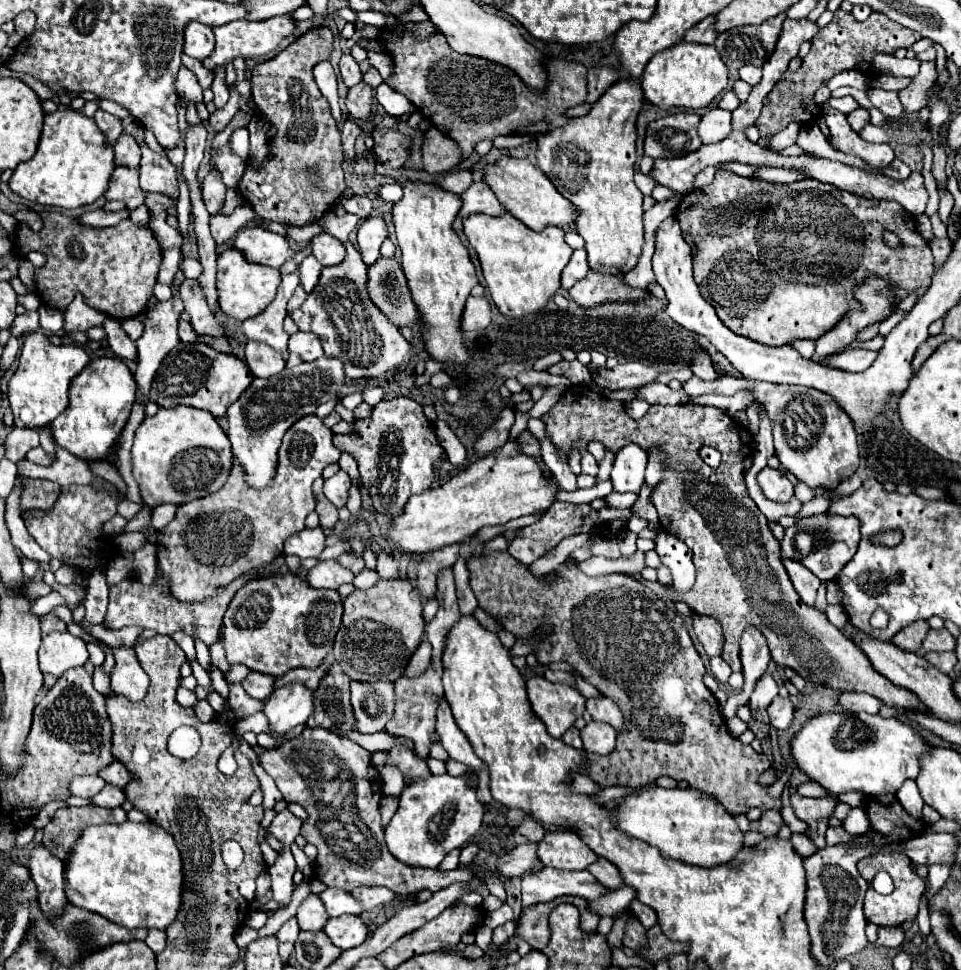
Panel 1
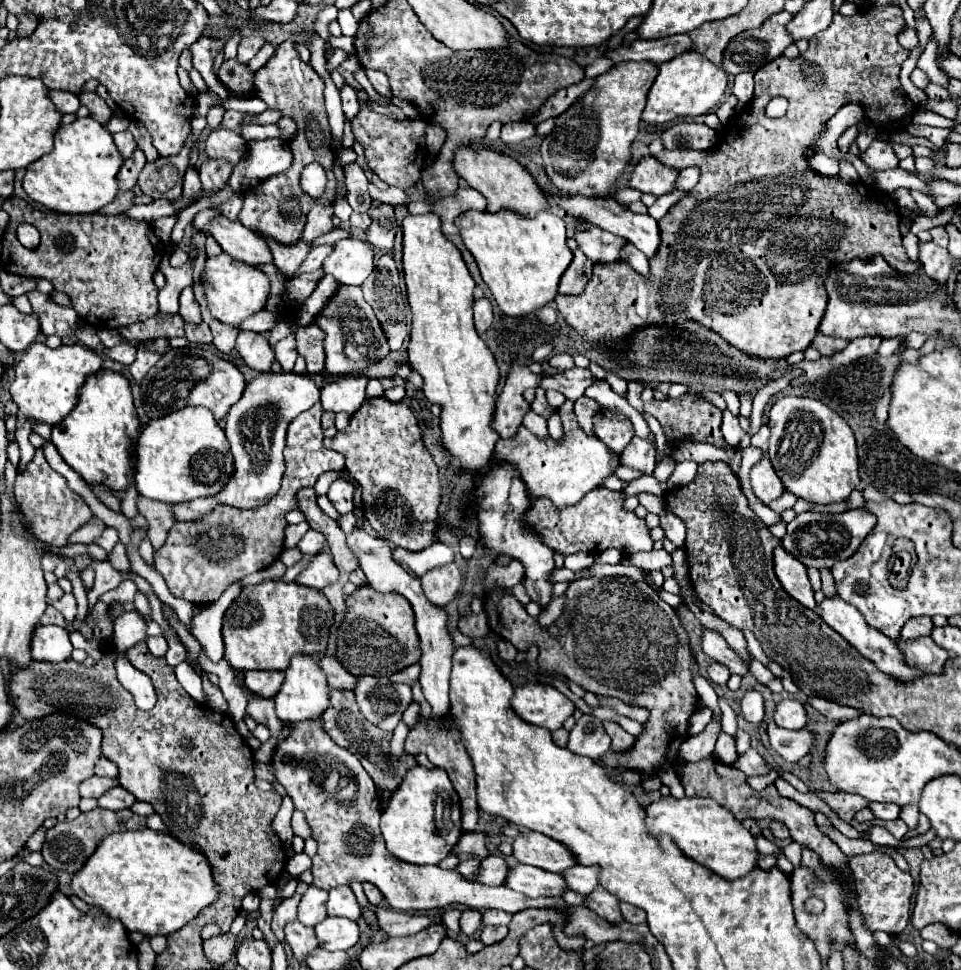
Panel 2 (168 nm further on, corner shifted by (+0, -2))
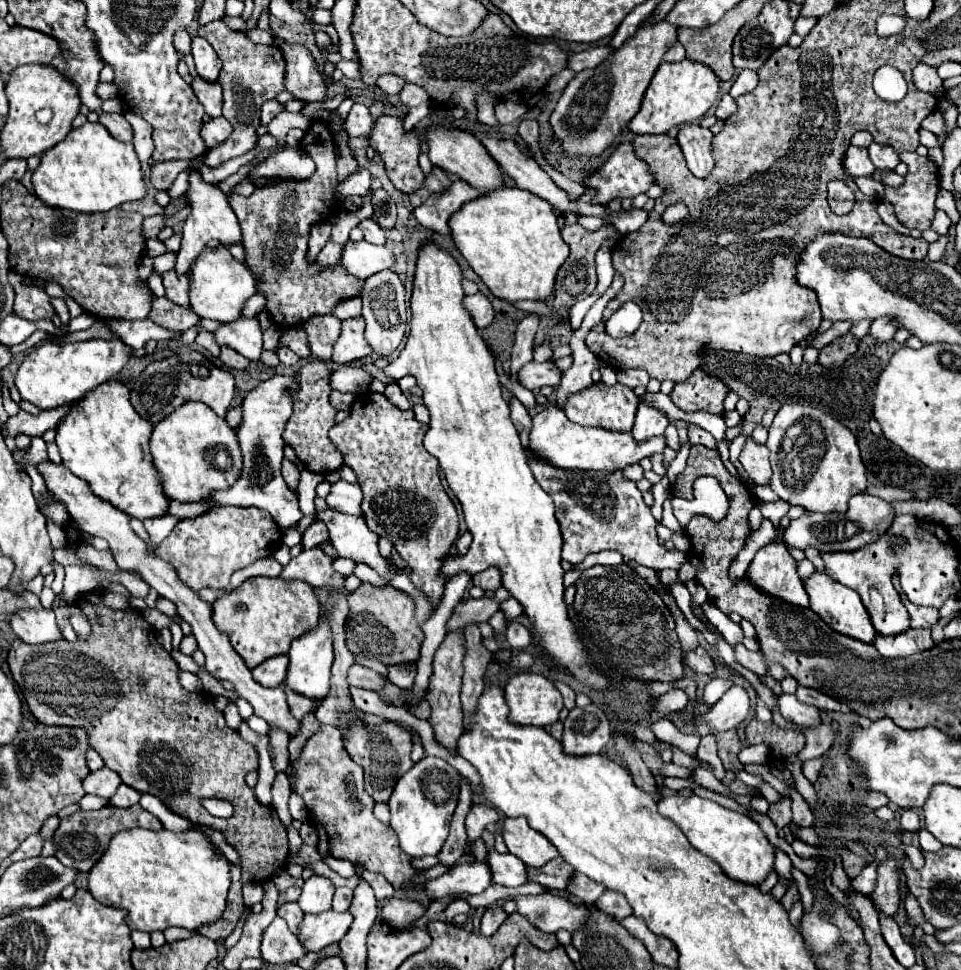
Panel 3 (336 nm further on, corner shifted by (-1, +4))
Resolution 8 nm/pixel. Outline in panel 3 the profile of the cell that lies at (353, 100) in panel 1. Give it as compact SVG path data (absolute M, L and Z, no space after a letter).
M379 116L367 136L369 146L375 148L375 152L381 156L387 176L393 182L393 186L405 194L411 194L419 190L423 184L423 170L419 166L419 154L421 154L421 134L417 130L405 130L403 120L395 116Z

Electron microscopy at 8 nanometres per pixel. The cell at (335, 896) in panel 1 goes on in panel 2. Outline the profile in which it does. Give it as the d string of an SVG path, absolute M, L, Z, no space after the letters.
M336 886L330 890L328 916L344 916L350 920L358 920L360 914L362 914L362 908L348 886Z

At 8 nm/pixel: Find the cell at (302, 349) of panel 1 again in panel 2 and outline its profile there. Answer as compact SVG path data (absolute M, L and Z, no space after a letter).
M318 324L300 326L296 330L296 348L298 354L306 360L308 374L324 372L324 334Z

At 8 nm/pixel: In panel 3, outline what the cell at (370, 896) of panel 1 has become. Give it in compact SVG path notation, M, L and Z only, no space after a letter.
M363 870L363 874L361 874L361 878L375 890L375 896L377 896L377 900L387 900L387 898L391 898L393 896L393 886L381 876L381 874L371 874L371 872L367 872L367 870Z

